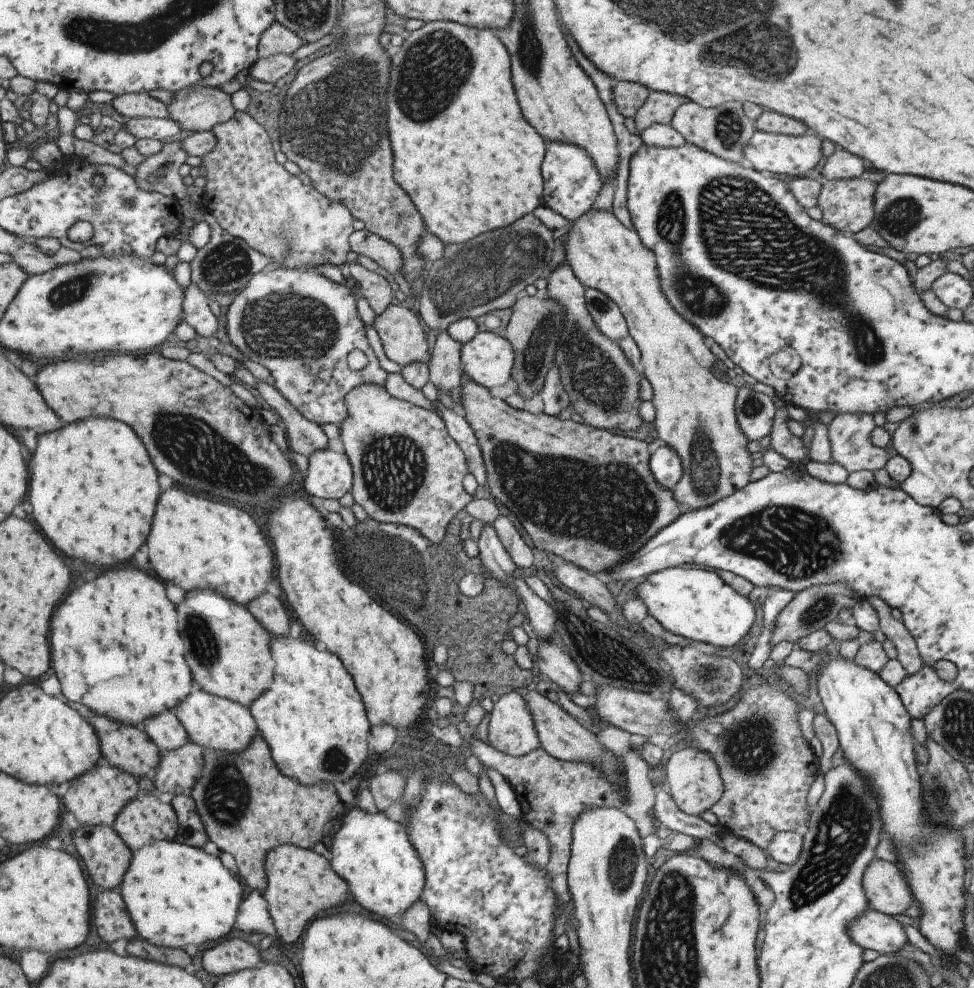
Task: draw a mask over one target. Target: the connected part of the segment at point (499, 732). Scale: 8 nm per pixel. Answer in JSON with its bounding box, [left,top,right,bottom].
[487,690,540,757]

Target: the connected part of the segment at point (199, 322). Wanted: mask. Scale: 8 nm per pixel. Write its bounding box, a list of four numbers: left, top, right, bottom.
[183,281,219,337]

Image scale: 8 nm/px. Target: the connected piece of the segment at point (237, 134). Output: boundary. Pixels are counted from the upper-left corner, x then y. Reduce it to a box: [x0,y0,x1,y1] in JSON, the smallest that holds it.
[200,111,354,271]

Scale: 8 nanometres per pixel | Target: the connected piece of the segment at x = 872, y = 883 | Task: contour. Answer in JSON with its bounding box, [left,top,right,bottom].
[862,857,914,916]

